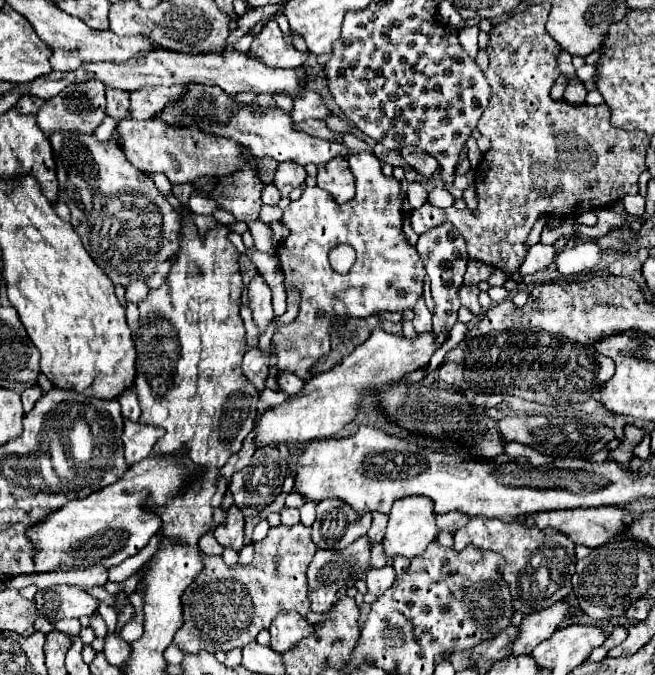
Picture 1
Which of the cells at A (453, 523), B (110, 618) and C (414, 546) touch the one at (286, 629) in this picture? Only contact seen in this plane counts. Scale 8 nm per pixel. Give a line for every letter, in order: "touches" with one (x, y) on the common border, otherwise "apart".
A: apart
B: apart
C: apart

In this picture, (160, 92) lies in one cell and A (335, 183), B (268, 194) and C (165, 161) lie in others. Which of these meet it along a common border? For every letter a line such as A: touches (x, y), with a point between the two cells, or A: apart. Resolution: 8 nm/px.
A: apart
B: apart
C: touches (141, 119)

